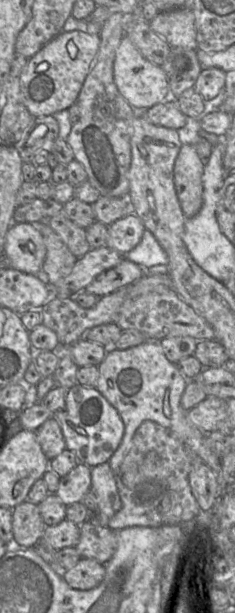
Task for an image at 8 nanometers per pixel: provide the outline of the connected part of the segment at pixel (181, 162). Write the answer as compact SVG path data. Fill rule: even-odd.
M182 144L174 163L174 184L186 218L196 215L203 204L204 163L194 145Z

